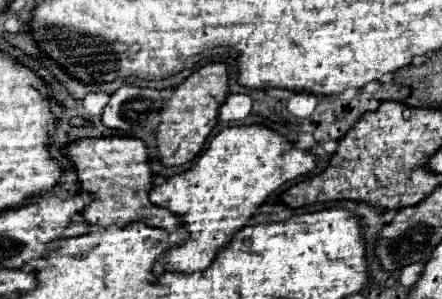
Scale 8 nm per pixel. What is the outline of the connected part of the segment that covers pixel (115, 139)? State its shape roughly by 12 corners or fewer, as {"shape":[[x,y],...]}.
{"shape":[[132,136],[72,142],[66,154],[90,224],[182,218],[152,204],[146,144]]}

